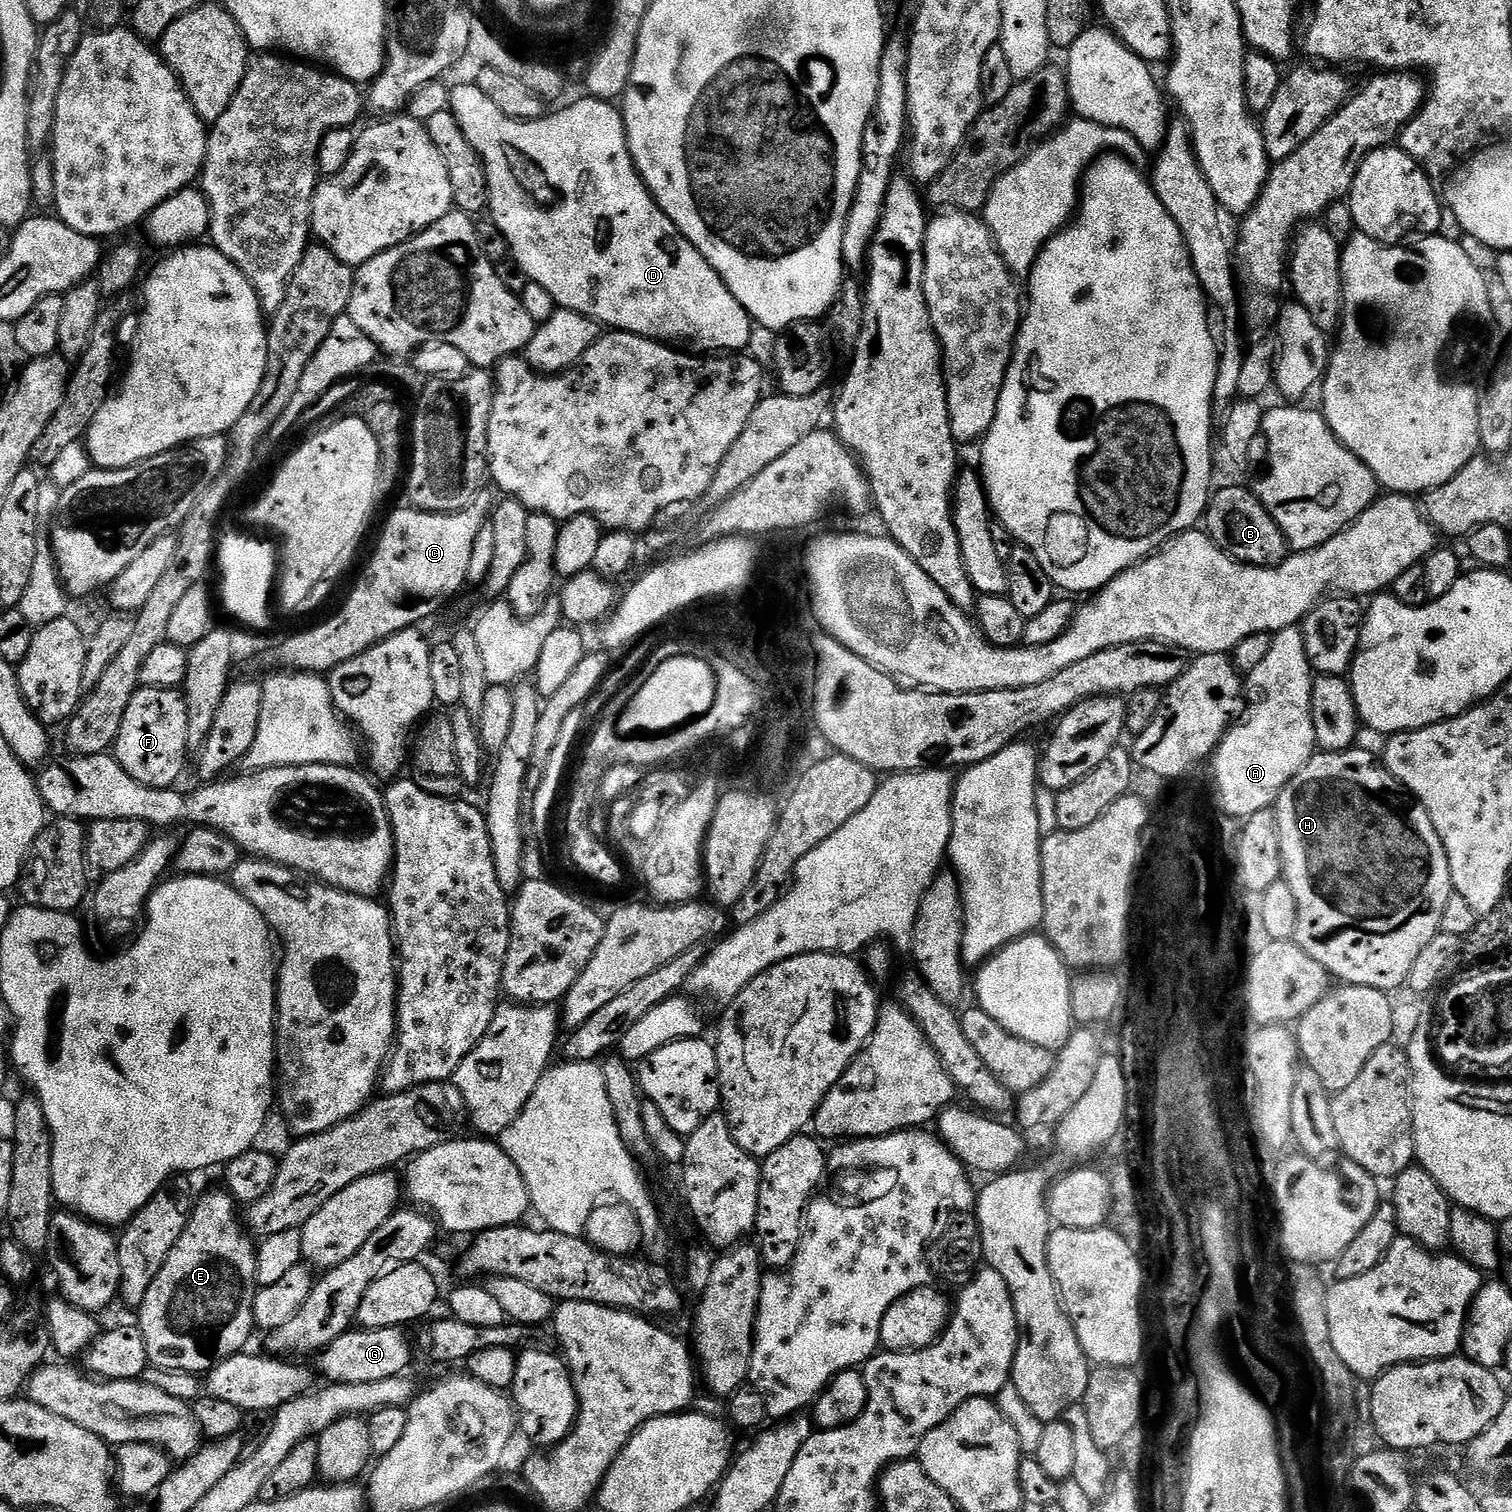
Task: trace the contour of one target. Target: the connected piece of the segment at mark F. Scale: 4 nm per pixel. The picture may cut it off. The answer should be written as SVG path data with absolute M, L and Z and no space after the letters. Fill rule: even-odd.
M137 688L134 698L130 698L130 706L126 706L126 714L122 718L122 726L114 745L114 755L129 774L138 778L138 782L151 788L173 787L184 768L184 759L189 759L190 756L186 738L186 702L183 695L175 688Z

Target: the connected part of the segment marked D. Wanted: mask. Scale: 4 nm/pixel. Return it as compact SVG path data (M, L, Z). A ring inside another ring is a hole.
M471 83L468 84L460 84L457 88L451 89L450 110L458 126L462 126L462 134L466 134L466 142L470 142L470 146L484 164L484 173L488 183L487 211L491 219L496 221L498 230L502 230L506 238L511 259L515 260L531 283L542 286L546 294L556 299L559 307L589 316L591 320L595 320L597 324L608 330L629 332L661 342L692 340L693 346L696 347L693 349L703 350L708 354L736 354L749 347L754 327L752 317L730 294L730 290L722 282L714 266L710 266L710 262L702 258L700 251L681 234L678 226L674 226L674 222L670 222L666 213L657 206L655 198L652 197L652 191L645 186L639 170L636 169L636 163L632 161L624 129L624 118L621 109L615 103L595 98L583 98L584 100L562 109L561 112L549 111L539 120L515 120L513 116L502 114L502 110L498 110L498 106L494 106L494 102L486 94L482 94L480 88Z

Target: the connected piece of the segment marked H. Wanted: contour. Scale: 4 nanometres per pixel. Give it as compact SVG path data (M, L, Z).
M1355 746L1347 752L1321 752L1317 751L1304 769L1289 781L1274 805L1274 811L1278 818L1278 838L1282 850L1282 862L1284 863L1283 883L1294 890L1294 902L1298 906L1298 922L1296 923L1296 945L1314 962L1322 962L1329 977L1338 979L1344 984L1357 984L1358 986L1370 986L1374 990L1382 990L1391 993L1392 988L1403 985L1410 974L1410 966L1422 954L1426 942L1434 938L1440 931L1442 922L1442 910L1446 910L1446 902L1454 894L1452 879L1450 878L1450 862L1446 858L1446 850L1442 846L1442 838L1438 838L1438 830L1434 830L1434 822L1430 822L1430 814L1419 804L1416 797L1404 787L1400 781L1389 774L1383 763L1378 762L1377 757L1358 750Z

